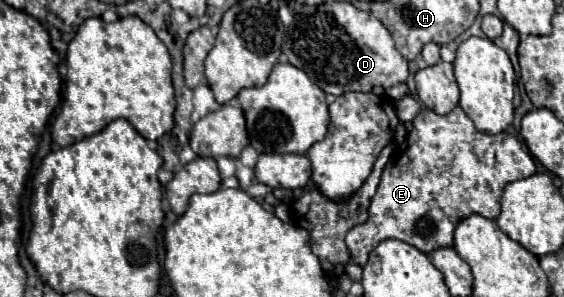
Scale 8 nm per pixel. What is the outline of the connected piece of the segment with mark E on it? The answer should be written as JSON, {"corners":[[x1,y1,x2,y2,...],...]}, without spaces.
{"corners":[[456,105,448,115,438,115,430,109,424,109,414,117,412,123,414,129,406,137,406,149,400,151,400,157,392,157,382,171,378,191,368,207,368,221,352,227,352,231,346,235,350,257,360,267,366,265,370,251,378,247,378,243,384,239,404,241,426,255,432,253,434,249,450,247,454,241,452,239,454,227,458,225,460,219,472,213,480,213,482,217,496,219,500,215,502,189,510,181,526,179,536,171,532,155,522,147,522,143,514,135,480,133,460,105]]}

